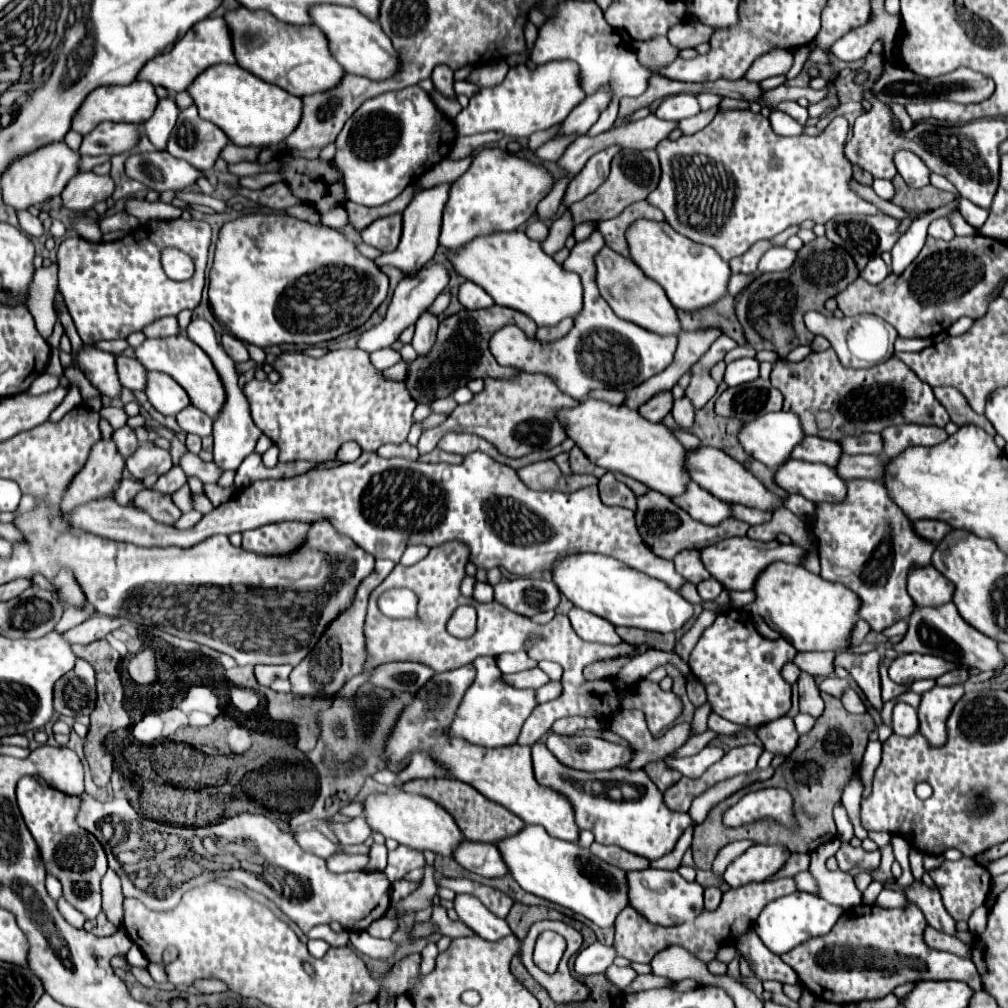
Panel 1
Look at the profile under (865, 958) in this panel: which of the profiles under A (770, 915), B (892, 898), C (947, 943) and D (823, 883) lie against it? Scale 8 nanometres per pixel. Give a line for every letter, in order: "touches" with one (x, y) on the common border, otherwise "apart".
A: touches (815, 936)
B: touches (891, 907)
C: touches (939, 949)
D: touches (853, 906)

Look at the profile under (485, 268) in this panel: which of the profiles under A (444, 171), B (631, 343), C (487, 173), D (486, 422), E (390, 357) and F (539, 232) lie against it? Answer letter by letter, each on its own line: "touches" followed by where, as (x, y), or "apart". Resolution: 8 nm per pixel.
A: apart
B: touches (581, 286)
C: touches (484, 234)
D: apart
E: apart
F: touches (531, 238)

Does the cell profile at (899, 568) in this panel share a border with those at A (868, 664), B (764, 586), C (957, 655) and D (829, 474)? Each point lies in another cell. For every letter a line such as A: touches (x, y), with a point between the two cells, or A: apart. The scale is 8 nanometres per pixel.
A: apart
B: touches (847, 588)
C: touches (910, 612)
D: touches (835, 501)

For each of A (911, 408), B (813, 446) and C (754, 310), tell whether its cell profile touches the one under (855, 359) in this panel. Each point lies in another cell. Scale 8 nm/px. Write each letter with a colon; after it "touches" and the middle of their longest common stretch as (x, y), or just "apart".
A: touches (856, 368)
B: apart
C: touches (806, 313)

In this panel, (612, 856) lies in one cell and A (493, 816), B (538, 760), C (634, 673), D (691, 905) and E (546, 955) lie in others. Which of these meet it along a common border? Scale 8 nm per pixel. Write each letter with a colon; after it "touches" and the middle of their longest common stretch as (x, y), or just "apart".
A: apart
B: touches (623, 848)
C: apart
D: touches (637, 869)
E: apart

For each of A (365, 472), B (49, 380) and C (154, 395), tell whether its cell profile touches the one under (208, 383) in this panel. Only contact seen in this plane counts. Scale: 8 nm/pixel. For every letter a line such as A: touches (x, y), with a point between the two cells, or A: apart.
A: apart
B: apart
C: touches (175, 380)

